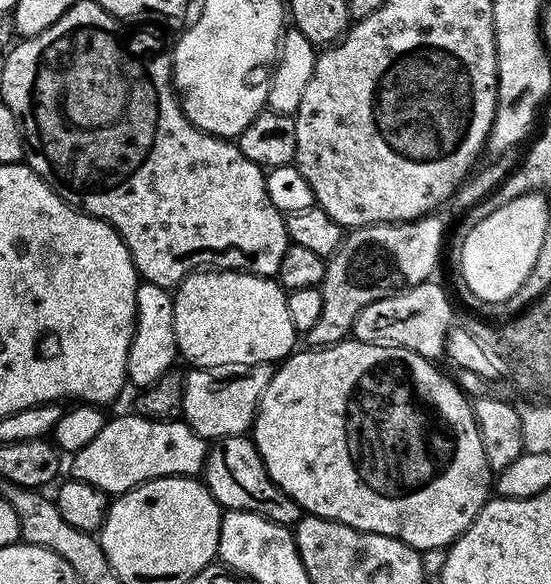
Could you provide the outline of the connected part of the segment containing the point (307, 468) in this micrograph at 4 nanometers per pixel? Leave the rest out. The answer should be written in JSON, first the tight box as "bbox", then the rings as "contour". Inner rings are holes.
{"bbox":[250,339,494,551],"contour":[[[345,339],[336,345],[302,349],[285,357],[275,366],[250,430],[250,436],[256,442],[256,450],[258,455],[262,455],[262,463],[270,479],[274,479],[276,486],[286,491],[286,495],[290,495],[290,499],[294,499],[294,503],[298,503],[301,510],[307,511],[311,516],[346,523],[367,533],[393,537],[417,551],[447,547],[461,537],[490,500],[490,486],[494,481],[493,470],[489,469],[486,463],[486,451],[482,447],[482,435],[470,397],[468,401],[467,395],[446,374],[439,373],[429,358],[409,349],[371,345],[355,339]]]}

